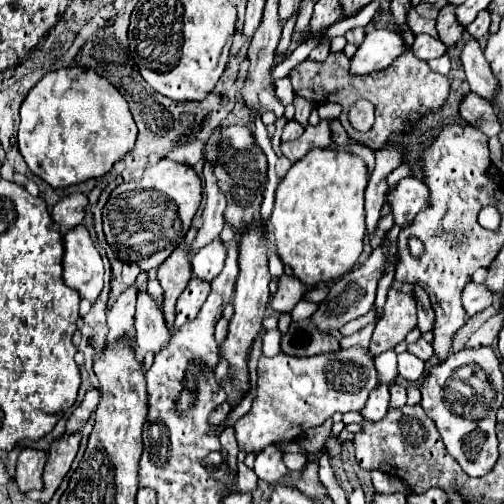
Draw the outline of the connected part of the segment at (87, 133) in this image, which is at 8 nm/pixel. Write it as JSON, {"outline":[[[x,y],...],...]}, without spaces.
{"outline":[[[65,67],[47,73],[25,97],[21,105],[21,123],[17,131],[19,151],[25,157],[31,173],[39,175],[51,187],[69,187],[111,171],[113,163],[127,155],[137,139],[137,125],[131,117],[123,95],[89,67]]]}

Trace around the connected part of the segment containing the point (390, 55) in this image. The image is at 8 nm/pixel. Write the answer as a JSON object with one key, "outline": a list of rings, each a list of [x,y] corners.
{"outline":[[[375,29],[367,33],[361,47],[351,57],[349,73],[357,77],[357,75],[369,75],[387,69],[393,63],[393,59],[399,57],[401,53],[405,53],[405,43],[401,33]]]}

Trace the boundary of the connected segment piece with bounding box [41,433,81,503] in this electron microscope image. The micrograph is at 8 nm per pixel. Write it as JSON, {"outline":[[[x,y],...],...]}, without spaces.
{"outline":[[[73,433],[69,437],[61,437],[61,439],[53,441],[53,445],[49,449],[47,465],[45,465],[45,475],[43,475],[45,491],[41,495],[41,503],[49,503],[49,499],[57,491],[57,487],[61,485],[63,477],[69,473],[71,463],[77,455],[79,443],[81,443],[81,433]]]}

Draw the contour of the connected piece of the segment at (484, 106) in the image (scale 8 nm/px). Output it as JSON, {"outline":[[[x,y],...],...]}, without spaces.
{"outline":[[[467,93],[461,101],[459,115],[469,121],[473,127],[483,131],[487,137],[499,135],[501,123],[495,115],[495,109],[491,103],[487,103],[483,97],[477,97],[475,93]]]}

